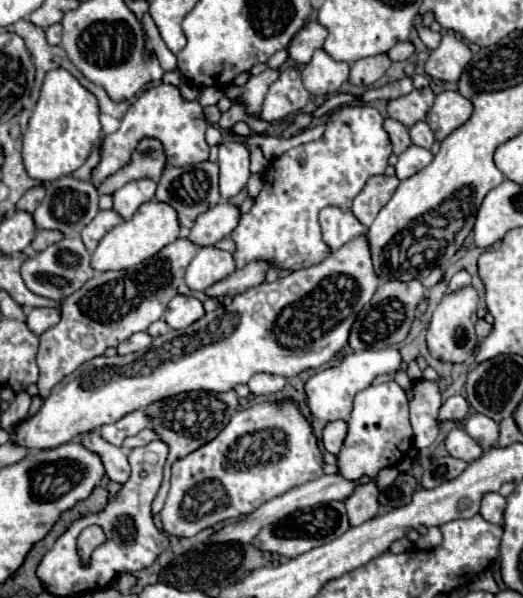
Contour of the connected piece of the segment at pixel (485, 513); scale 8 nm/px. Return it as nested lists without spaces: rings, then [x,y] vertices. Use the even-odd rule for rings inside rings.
[[[489,492],[487,496],[483,496],[481,502],[481,516],[487,522],[493,524],[501,524],[503,522],[503,514],[505,514],[505,498],[497,492]]]

